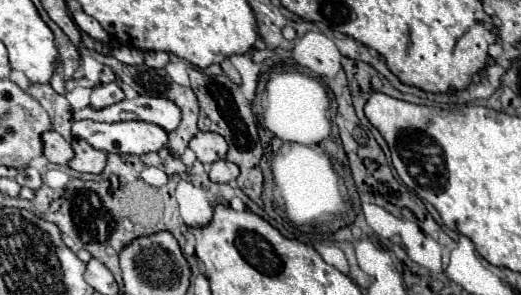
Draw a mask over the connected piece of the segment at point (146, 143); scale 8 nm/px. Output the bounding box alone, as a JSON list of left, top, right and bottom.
[73,120,169,154]

